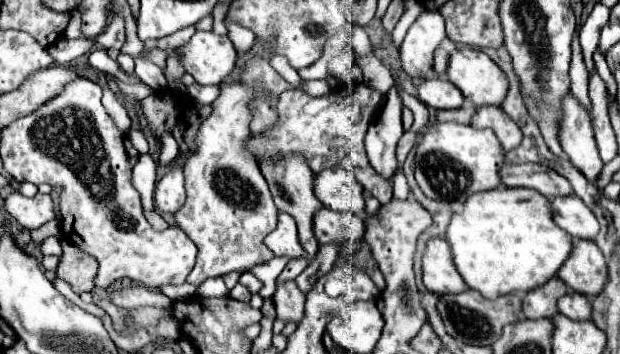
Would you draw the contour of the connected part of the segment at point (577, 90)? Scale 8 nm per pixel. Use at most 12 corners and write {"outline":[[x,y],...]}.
{"outline":[[572,42],[572,94],[590,112],[588,70],[580,42]]}

